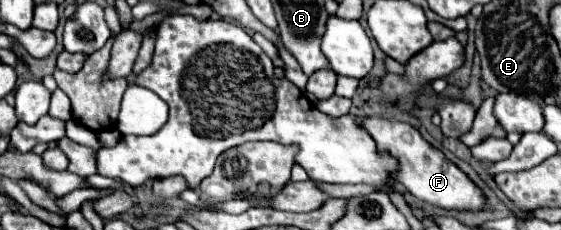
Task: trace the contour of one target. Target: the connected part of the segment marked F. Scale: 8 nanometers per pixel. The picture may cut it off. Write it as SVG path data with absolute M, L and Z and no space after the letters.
M364 119L362 127L374 137L378 149L390 151L394 157L398 155L400 169L396 171L394 179L402 183L414 197L432 203L442 209L454 209L454 211L482 211L486 209L488 197L486 193L464 173L460 171L452 161L446 159L446 155L432 147L428 141L422 139L422 135L408 123L400 121L388 121L388 119Z

